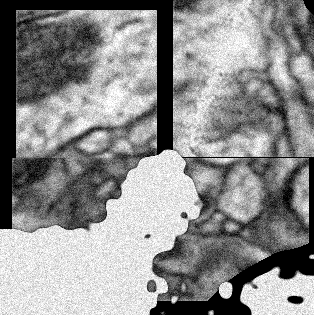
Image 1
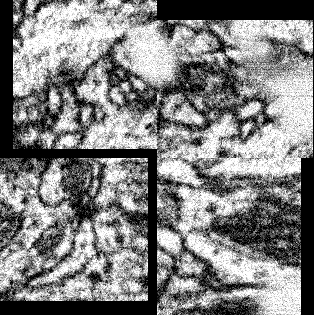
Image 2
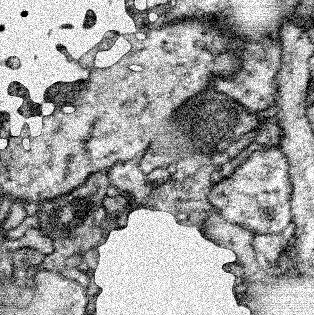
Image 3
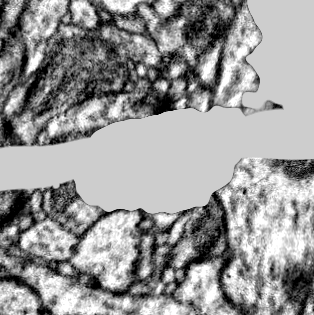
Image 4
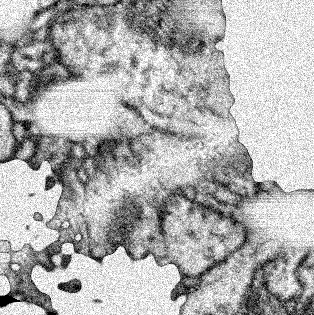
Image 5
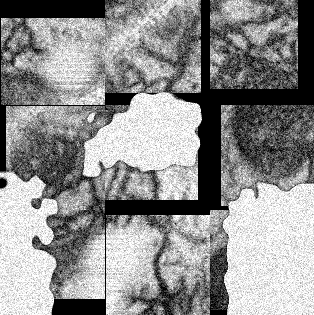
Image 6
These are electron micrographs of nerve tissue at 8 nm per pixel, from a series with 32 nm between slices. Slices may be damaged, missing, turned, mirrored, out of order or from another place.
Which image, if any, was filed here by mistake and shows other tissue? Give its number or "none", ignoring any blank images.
2

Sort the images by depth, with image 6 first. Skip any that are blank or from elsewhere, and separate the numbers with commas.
6, 1, 4, 5, 3

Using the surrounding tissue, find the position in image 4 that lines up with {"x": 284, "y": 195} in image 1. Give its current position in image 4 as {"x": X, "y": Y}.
{"x": 22, "y": 277}

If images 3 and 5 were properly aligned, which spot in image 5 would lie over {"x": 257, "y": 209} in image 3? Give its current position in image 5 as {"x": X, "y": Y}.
{"x": 185, "y": 244}

